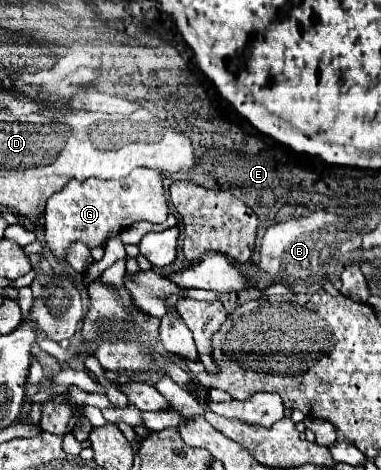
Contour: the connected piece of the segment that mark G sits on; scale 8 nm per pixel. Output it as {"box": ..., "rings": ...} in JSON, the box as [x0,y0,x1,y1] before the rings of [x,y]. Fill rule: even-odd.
{"box":[43,167,169,263],"rings":[[[137,167],[131,171],[131,175],[117,179],[117,181],[101,181],[101,179],[85,179],[85,181],[77,181],[71,179],[61,191],[53,193],[47,201],[45,207],[45,215],[43,215],[43,231],[45,231],[45,243],[49,247],[49,251],[57,257],[59,263],[67,261],[67,249],[75,243],[81,241],[85,243],[89,249],[93,247],[103,247],[107,243],[107,239],[115,237],[117,233],[121,233],[125,227],[129,227],[131,223],[137,221],[149,221],[149,223],[163,223],[167,219],[169,213],[169,203],[165,197],[165,189],[161,185],[161,177],[159,171],[149,169],[149,167]]]}

